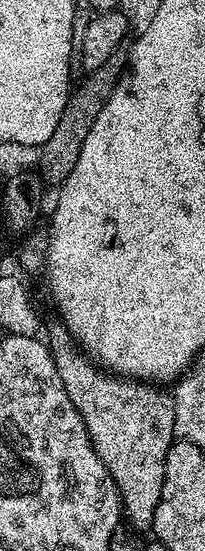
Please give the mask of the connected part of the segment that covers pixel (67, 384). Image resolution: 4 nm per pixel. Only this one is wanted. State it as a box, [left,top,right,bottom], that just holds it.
[46,321,176,533]

